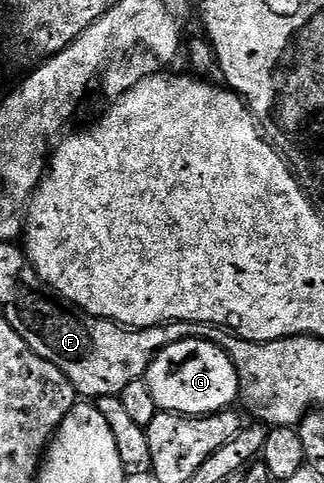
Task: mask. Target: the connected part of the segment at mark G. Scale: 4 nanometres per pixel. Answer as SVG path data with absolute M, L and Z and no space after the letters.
M183 339L159 351L148 367L146 378L157 409L185 417L227 411L240 393L238 373L228 354L211 341L201 339Z

